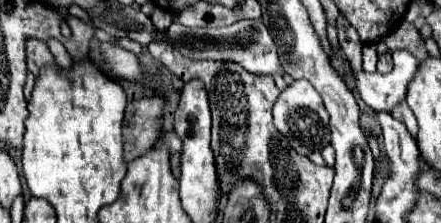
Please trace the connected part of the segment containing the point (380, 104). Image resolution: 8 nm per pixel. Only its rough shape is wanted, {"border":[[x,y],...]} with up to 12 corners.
{"border":[[409,51],[393,53],[387,75],[357,71],[355,89],[373,111],[405,99],[417,71]]}

